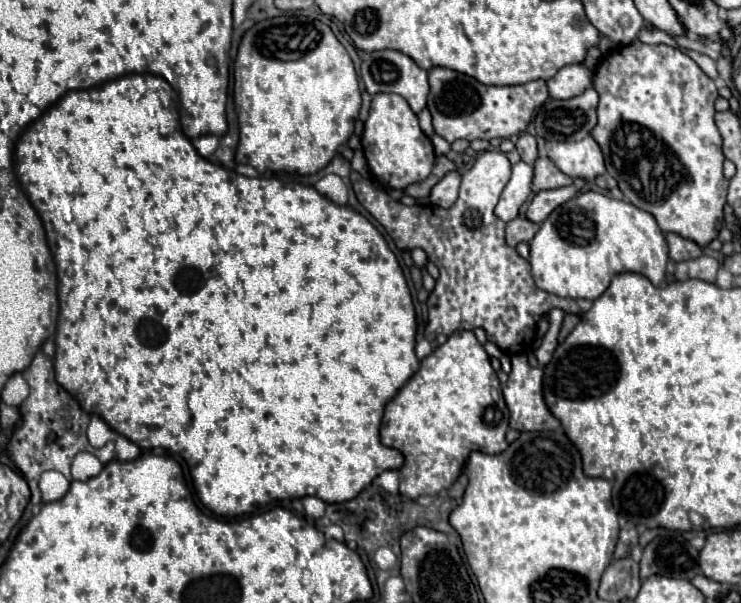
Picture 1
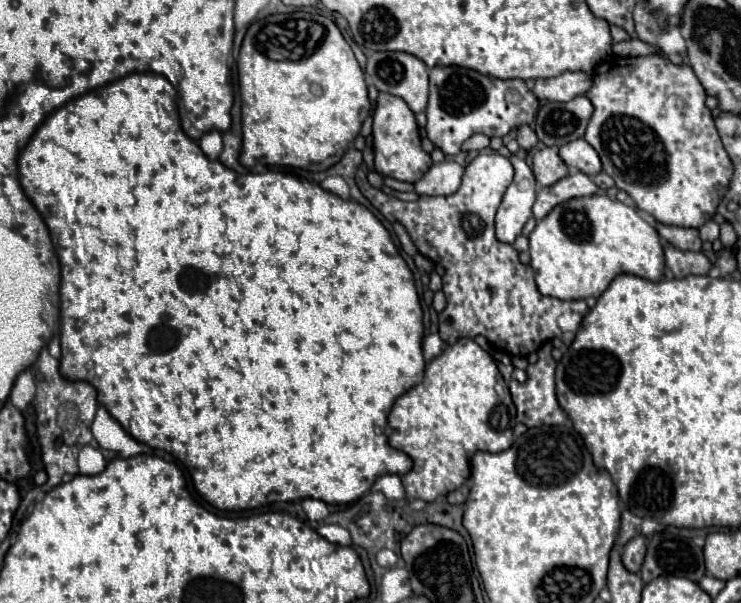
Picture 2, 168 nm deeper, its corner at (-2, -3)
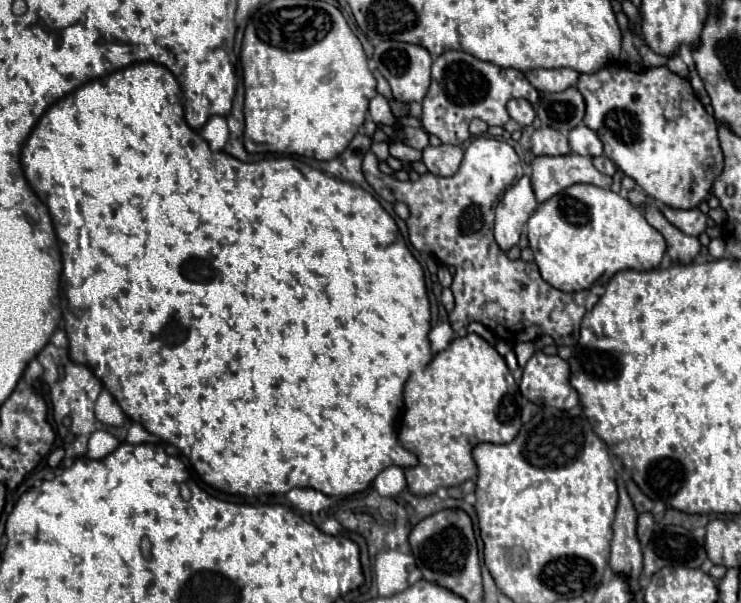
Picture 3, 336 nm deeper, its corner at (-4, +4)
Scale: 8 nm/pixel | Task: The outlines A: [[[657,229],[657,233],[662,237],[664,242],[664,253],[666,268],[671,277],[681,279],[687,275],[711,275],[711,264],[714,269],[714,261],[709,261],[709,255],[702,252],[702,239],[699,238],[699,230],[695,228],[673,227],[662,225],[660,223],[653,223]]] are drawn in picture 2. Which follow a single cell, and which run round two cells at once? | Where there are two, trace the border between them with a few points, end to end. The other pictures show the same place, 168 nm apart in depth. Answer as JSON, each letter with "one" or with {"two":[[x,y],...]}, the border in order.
{"A":{"two":[[664,242],[670,243],[682,250],[701,252]]}}

